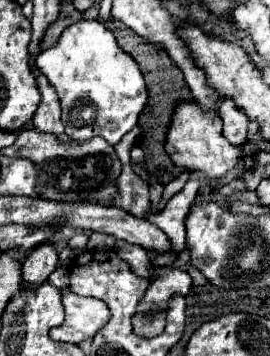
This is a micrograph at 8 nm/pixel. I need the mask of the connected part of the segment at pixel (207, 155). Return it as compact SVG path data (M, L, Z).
M194 102L178 104L168 130L166 152L170 154L172 162L182 170L198 176L204 174L210 180L224 178L238 162L242 162L242 146L234 146L224 138L222 120L216 114L204 114Z

